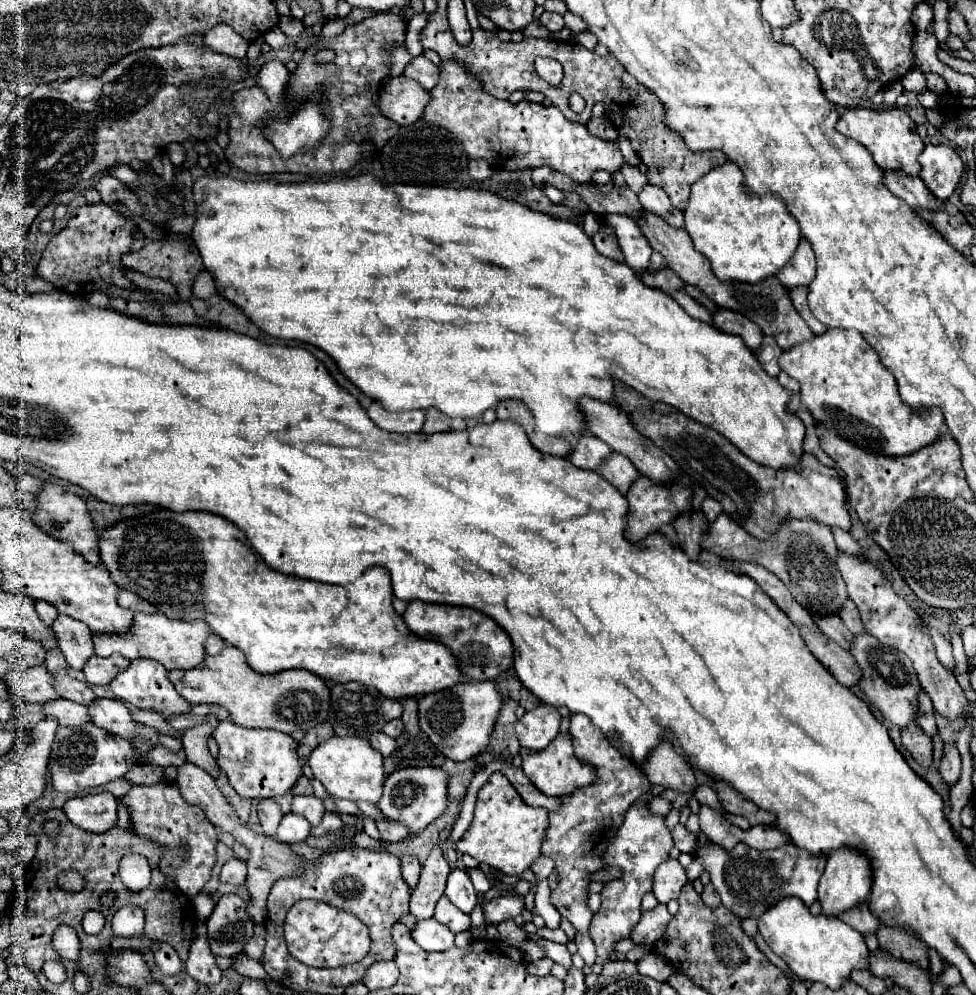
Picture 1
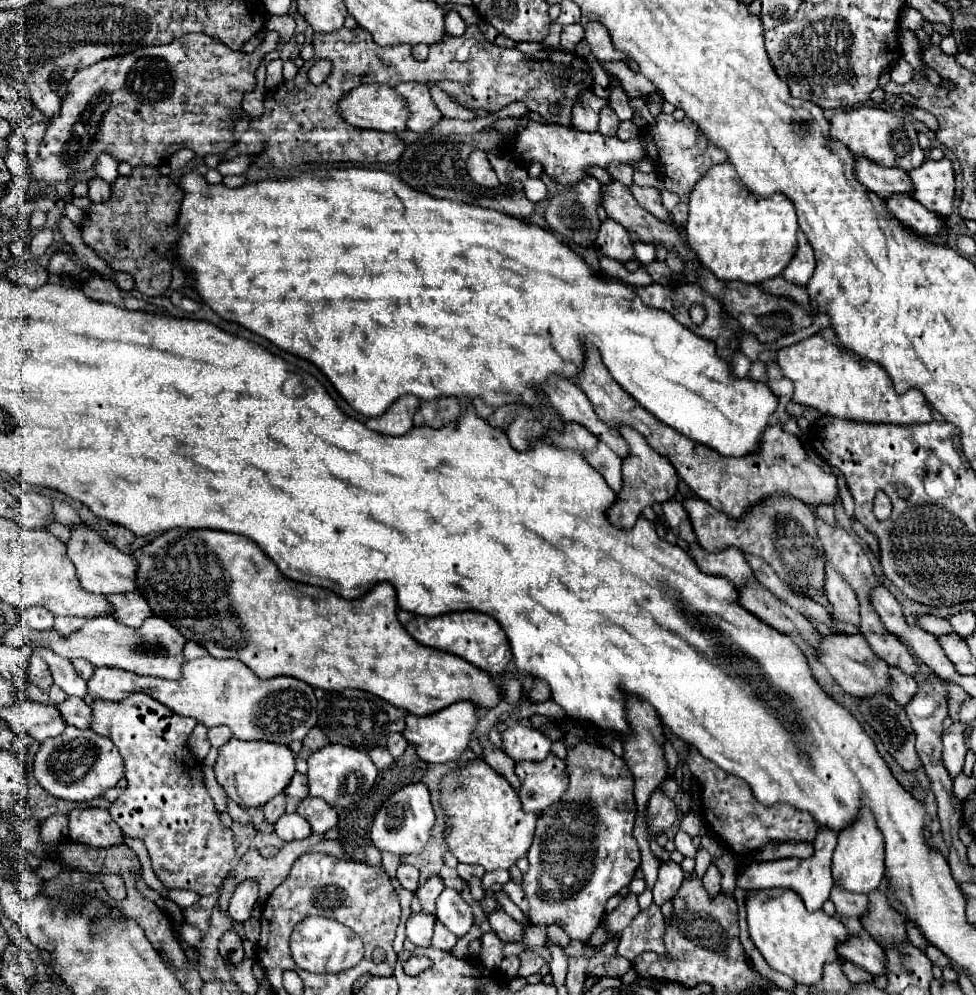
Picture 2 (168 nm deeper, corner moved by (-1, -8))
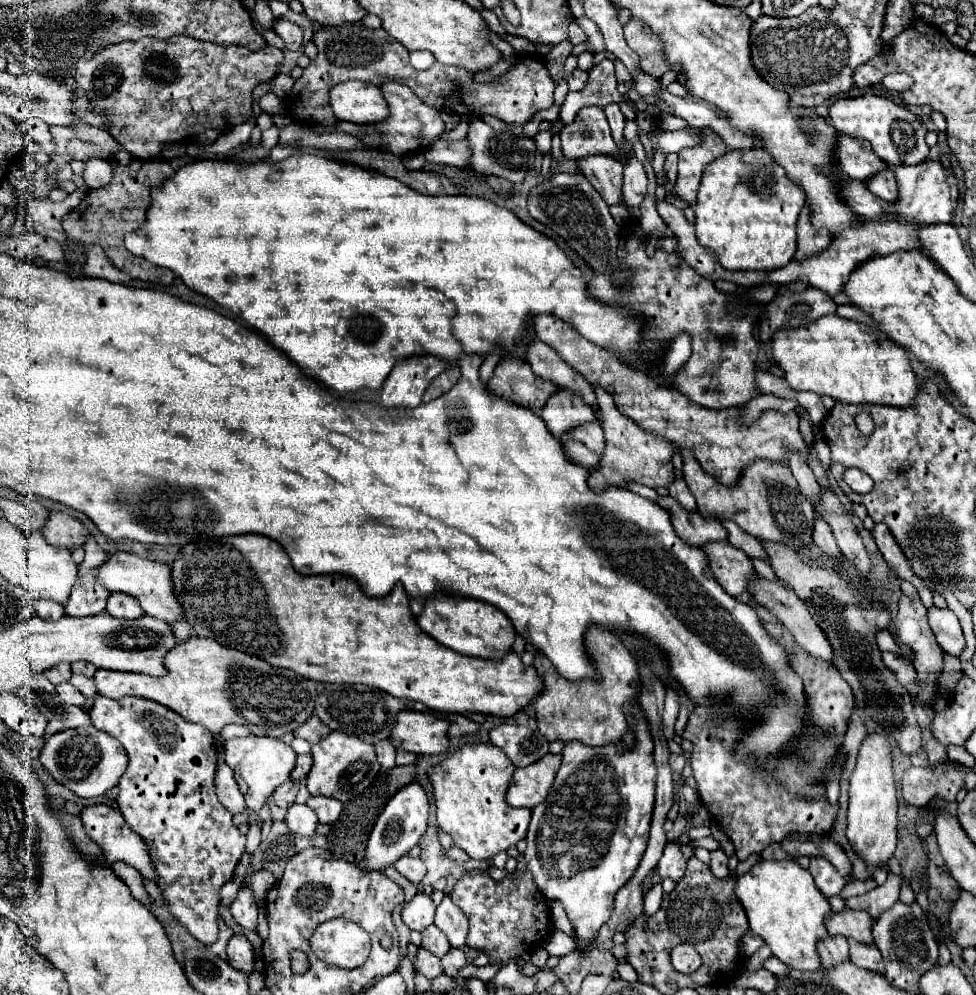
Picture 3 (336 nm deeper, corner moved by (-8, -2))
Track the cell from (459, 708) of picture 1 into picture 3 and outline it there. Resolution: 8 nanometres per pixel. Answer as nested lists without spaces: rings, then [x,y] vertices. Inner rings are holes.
[[[400,712],[390,732],[390,742],[412,754],[440,754],[446,752],[448,722],[432,714]]]

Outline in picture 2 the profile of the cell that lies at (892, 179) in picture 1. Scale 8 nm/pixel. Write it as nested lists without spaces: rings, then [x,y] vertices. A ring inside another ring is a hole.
[[[857,158],[857,178],[869,190],[879,194],[881,198],[891,198],[893,194],[913,194],[913,182],[901,168],[883,168],[867,158]]]

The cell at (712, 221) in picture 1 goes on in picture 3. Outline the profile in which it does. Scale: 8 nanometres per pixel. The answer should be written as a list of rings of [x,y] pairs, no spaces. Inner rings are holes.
[[[732,150],[716,158],[704,170],[698,200],[694,204],[696,236],[704,248],[716,254],[726,270],[776,270],[786,266],[796,252],[796,220],[804,204],[804,190],[786,176],[782,166],[774,164],[766,150]]]

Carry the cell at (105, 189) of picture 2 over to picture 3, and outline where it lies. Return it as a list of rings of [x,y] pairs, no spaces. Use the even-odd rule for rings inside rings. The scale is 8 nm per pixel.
[[[88,158],[82,174],[88,188],[102,188],[112,178],[112,164],[108,158]]]

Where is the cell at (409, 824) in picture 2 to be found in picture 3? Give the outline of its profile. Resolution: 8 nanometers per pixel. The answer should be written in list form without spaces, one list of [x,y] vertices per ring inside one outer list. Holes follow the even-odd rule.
[[[412,782],[412,784],[406,784],[404,788],[400,788],[400,792],[396,792],[396,796],[392,796],[392,800],[386,804],[382,814],[378,816],[376,826],[370,832],[364,858],[360,860],[358,868],[362,872],[384,870],[386,866],[392,866],[396,860],[400,860],[410,848],[414,848],[418,844],[418,840],[426,832],[428,814],[430,814],[428,796],[424,794],[420,784]]]

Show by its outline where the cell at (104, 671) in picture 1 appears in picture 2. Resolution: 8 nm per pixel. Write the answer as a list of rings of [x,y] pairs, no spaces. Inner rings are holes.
[[[213,656],[185,662],[183,676],[179,680],[165,680],[155,676],[139,676],[119,668],[95,668],[95,674],[87,682],[89,696],[93,700],[119,702],[121,694],[145,690],[159,702],[181,716],[191,716],[197,722],[209,726],[225,724],[239,740],[267,740],[289,744],[303,740],[307,732],[317,724],[317,698],[313,688],[297,678],[277,676],[271,680],[259,680],[243,662],[217,660]]]

